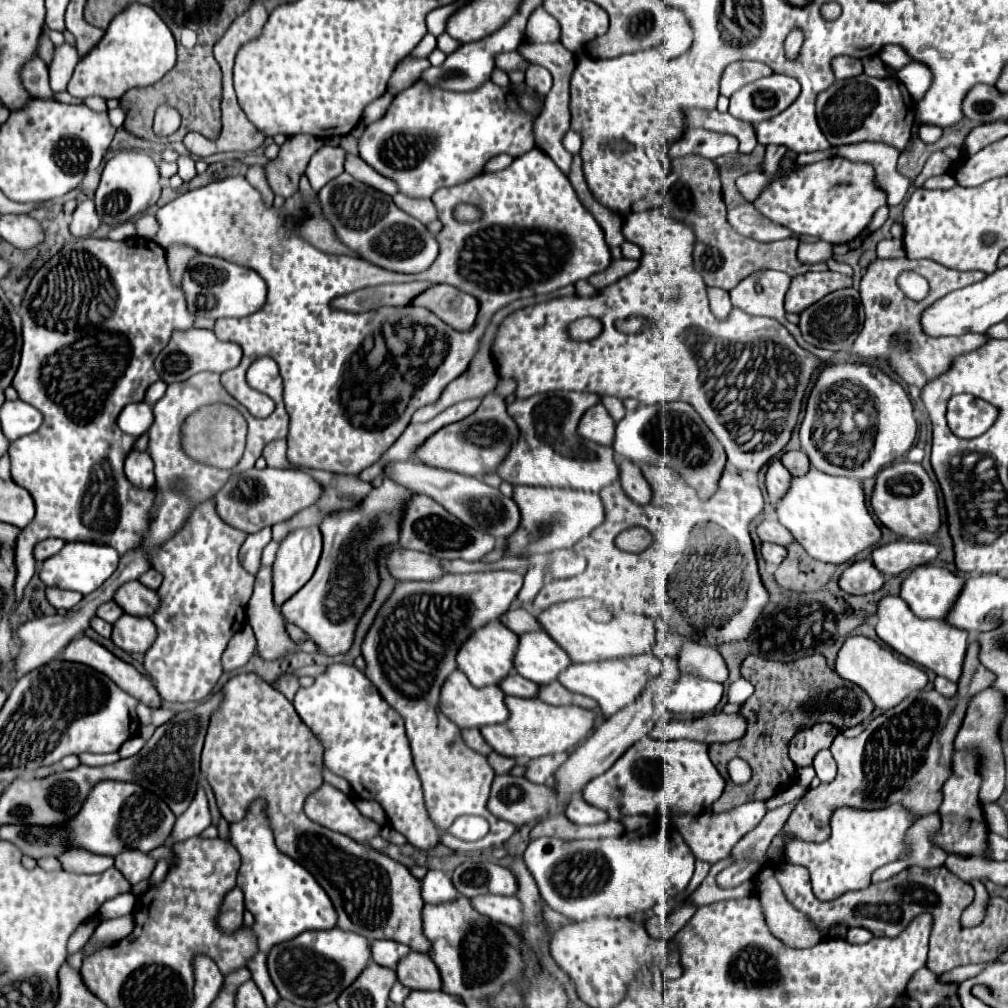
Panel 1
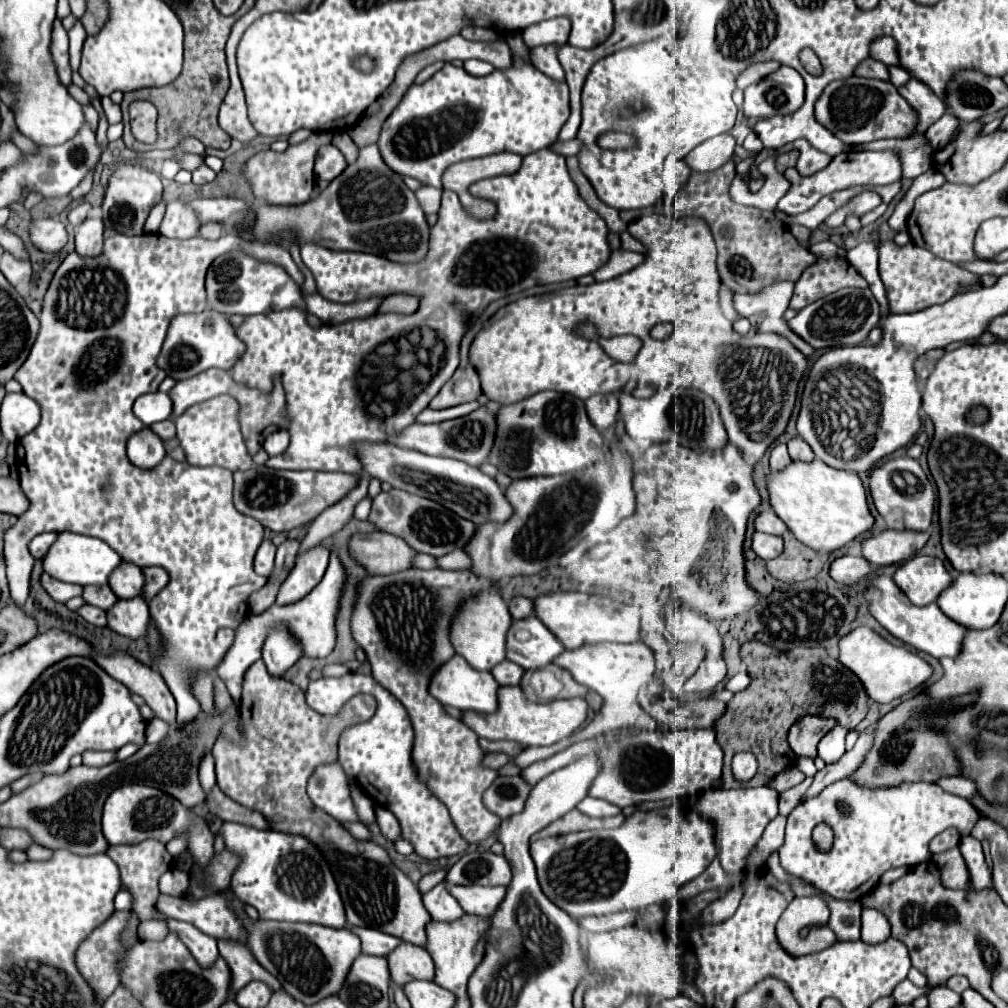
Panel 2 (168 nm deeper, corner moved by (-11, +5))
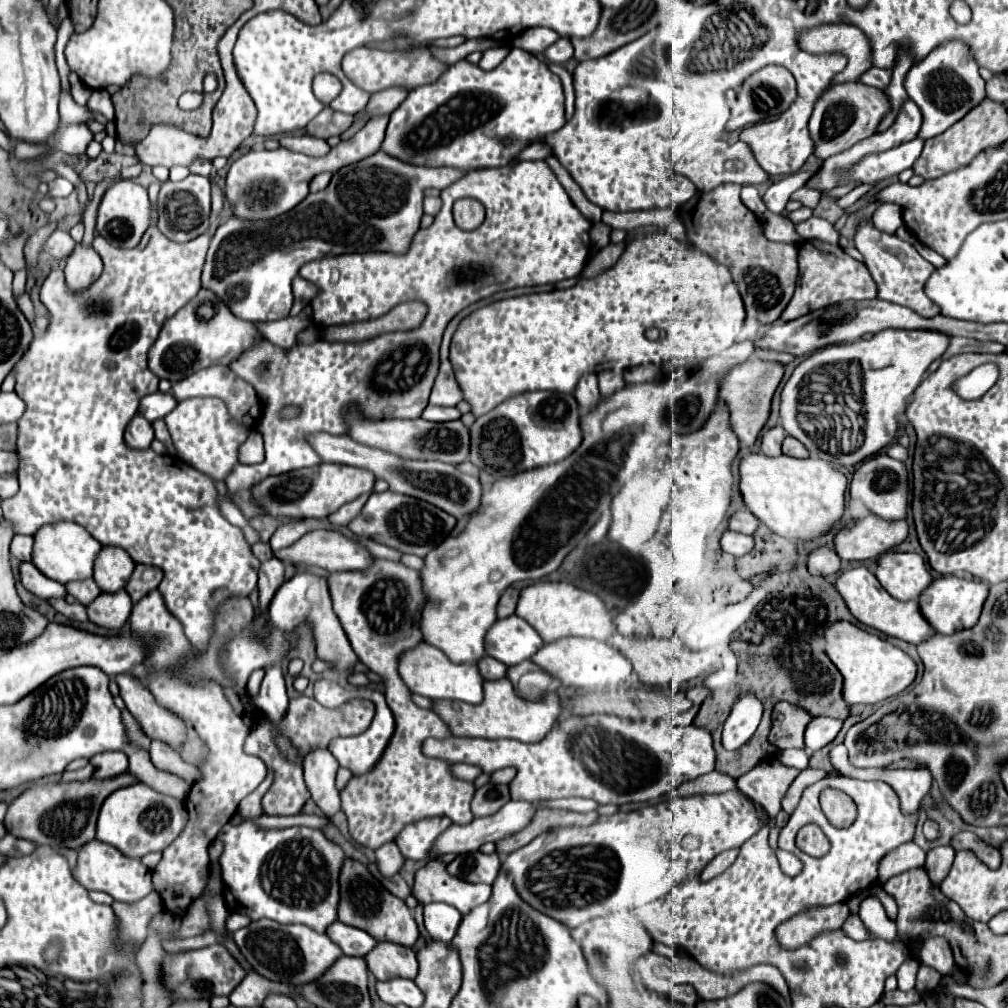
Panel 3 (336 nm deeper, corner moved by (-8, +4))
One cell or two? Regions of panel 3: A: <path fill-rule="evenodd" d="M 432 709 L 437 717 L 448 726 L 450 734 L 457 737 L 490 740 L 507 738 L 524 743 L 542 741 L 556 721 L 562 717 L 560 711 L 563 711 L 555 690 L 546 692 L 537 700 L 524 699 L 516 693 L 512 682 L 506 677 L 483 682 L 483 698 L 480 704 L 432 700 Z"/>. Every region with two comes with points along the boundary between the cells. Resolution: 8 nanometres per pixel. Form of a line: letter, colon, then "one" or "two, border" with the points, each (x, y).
A: one

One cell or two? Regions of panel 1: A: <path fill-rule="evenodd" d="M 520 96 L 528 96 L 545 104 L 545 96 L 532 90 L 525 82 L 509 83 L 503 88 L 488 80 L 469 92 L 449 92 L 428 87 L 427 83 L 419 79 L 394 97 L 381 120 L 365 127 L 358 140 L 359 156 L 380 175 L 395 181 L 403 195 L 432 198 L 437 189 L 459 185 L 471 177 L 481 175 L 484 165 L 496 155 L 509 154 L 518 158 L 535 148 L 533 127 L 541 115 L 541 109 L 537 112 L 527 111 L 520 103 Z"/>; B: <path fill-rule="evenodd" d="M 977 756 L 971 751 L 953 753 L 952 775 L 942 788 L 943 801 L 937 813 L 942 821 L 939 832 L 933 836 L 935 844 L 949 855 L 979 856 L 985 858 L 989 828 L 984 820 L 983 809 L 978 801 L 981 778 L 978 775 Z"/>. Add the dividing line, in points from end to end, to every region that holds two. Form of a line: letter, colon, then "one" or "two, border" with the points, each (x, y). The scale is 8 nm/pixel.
A: one
B: one

